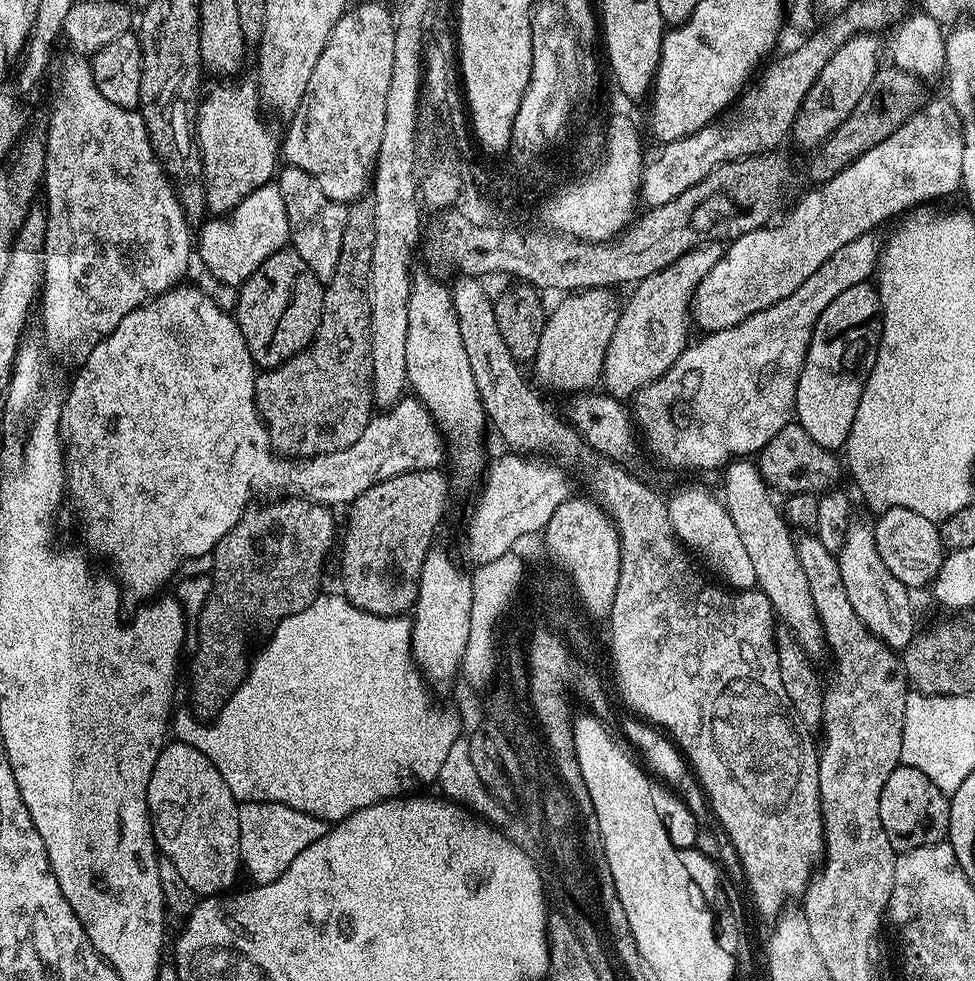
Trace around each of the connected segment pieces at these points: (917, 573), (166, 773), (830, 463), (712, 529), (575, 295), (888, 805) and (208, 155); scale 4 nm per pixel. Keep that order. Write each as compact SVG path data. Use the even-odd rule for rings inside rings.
M887 508L879 513L875 521L878 554L882 554L882 562L886 562L886 570L898 578L909 590L917 590L931 585L944 565L946 549L940 541L940 530L937 521L922 518L922 514L914 514L914 510L905 508Z
M169 741L151 772L147 804L157 849L174 863L186 886L202 898L219 895L234 886L242 866L241 831L238 830L240 804L210 758L185 743Z
M793 422L778 430L778 434L774 434L770 442L766 442L764 449L758 453L758 467L769 489L777 493L780 491L786 492L785 494L823 494L839 485L836 483L840 480L842 460L835 451L818 446L818 442L814 442L814 438L810 438L810 434L802 430L800 423Z
M680 488L666 500L668 517L676 531L676 537L685 549L697 552L712 567L711 575L719 578L729 589L752 590L756 588L754 566L746 554L742 534L734 527L730 514L723 503L716 500L704 488Z
M585 288L565 295L564 300L556 309L547 313L544 321L544 329L538 342L538 354L534 361L536 376L548 388L556 392L568 392L567 394L579 394L593 391L601 383L604 374L604 359L606 350L610 346L610 340L614 338L614 332L618 326L621 301L616 301L615 291L612 288Z
M901 764L893 770L890 778L886 778L886 786L882 786L882 798L878 802L878 814L882 814L882 826L886 830L886 838L890 838L890 846L897 854L918 850L918 846L939 844L947 837L950 826L950 800L922 770L914 770L910 766Z
M224 78L216 82L209 92L207 89L196 114L196 143L200 146L204 167L204 193L207 211L212 214L233 212L242 198L277 175L282 160L279 138L260 117L260 89L255 79L240 79Z

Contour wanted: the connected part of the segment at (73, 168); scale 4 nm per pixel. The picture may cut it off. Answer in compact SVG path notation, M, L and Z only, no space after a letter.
M68 50L60 60L60 93L57 94L56 105L52 108L52 121L48 124L48 136L46 135L44 145L42 196L48 199L48 204L46 203L48 225L42 253L42 299L38 304L38 316L40 312L40 320L44 323L43 343L49 353L57 352L60 356L83 358L100 339L109 336L115 330L118 322L122 322L122 318L126 318L130 310L141 308L143 304L147 304L156 296L161 296L169 288L177 287L187 277L184 275L188 272L188 263L194 260L194 232L193 229L192 232L188 229L191 228L190 222L184 217L175 187L152 149L148 131L139 111L110 102L108 93L94 82L91 63L72 50Z

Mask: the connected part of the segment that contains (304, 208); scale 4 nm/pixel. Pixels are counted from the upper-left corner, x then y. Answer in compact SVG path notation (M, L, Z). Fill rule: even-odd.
M284 166L279 169L278 183L282 202L286 202L286 218L290 222L288 238L293 252L302 254L302 262L314 270L321 282L326 282L338 270L338 254L342 254L342 234L348 225L348 208L337 200L326 198L322 186L306 174L306 170Z

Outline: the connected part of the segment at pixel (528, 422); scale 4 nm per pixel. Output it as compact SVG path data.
M463 274L455 277L456 281L451 281L450 291L452 293L452 308L458 318L458 331L462 334L462 347L466 349L466 358L470 362L470 370L474 373L474 386L478 386L480 401L484 407L484 415L487 423L496 427L496 432L509 444L511 451L516 454L548 454L544 452L557 452L560 456L568 456L571 452L576 452L582 448L581 438L576 429L565 419L554 416L532 393L530 385L524 381L524 376L520 373L521 365L510 354L506 347L506 342L502 334L498 331L498 318L494 318L494 300L479 283L477 277Z

